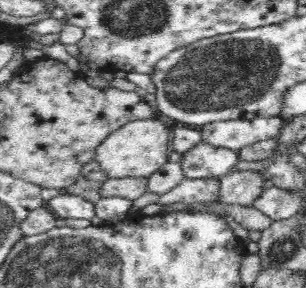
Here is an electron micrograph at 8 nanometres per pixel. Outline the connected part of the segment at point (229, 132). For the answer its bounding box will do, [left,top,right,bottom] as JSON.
[202,118,282,151]

